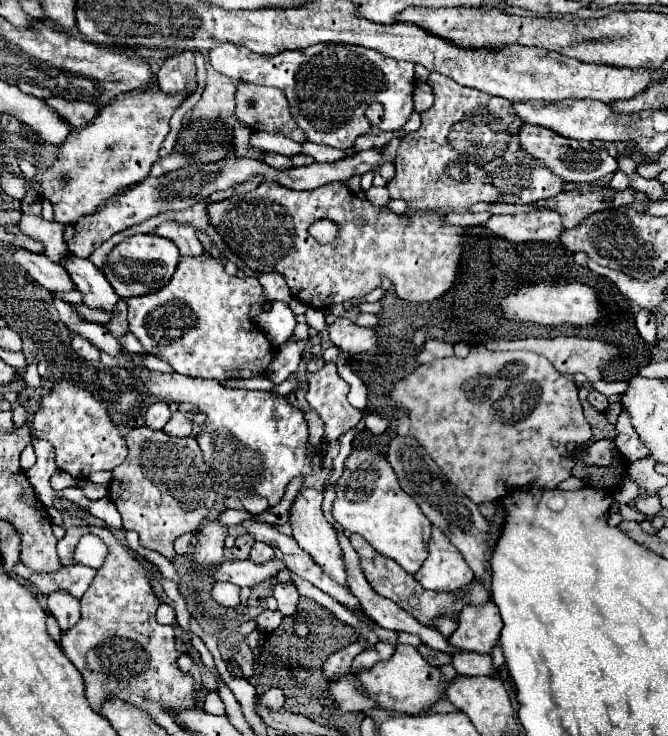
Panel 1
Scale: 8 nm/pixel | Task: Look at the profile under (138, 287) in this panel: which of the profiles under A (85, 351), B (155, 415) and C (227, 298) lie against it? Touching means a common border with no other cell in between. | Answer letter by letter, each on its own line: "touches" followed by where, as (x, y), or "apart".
A: apart
B: apart
C: touches (160, 287)

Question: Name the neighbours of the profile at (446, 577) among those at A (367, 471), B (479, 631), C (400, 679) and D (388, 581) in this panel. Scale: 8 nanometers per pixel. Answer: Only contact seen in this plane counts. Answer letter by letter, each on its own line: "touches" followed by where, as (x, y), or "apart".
A: touches (427, 551)
B: apart
C: apart
D: touches (437, 590)

